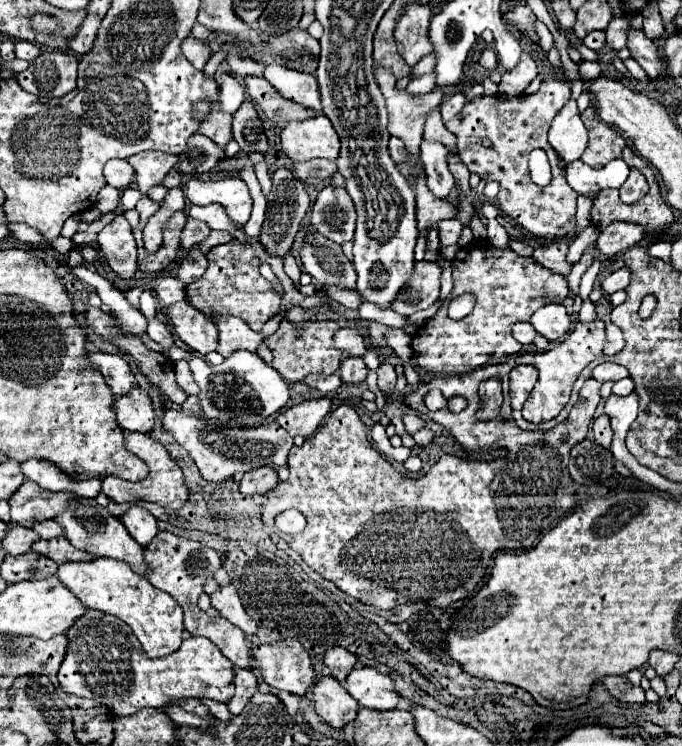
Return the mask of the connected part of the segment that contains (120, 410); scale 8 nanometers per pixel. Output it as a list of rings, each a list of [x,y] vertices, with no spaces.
[[[131,389],[131,393],[117,397],[113,403],[117,423],[125,431],[139,431],[139,433],[149,433],[153,429],[153,407],[151,399],[139,389]]]

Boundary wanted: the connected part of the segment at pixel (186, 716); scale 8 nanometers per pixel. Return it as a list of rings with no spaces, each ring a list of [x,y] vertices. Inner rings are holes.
[[[187,699],[187,703],[179,703],[179,707],[167,707],[167,717],[177,725],[191,725],[205,729],[209,723],[209,711],[197,699]]]

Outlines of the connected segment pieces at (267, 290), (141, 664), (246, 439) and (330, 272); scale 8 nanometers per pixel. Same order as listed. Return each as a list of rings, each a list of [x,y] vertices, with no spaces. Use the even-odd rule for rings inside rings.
[[[231,239],[229,243],[213,247],[213,251],[207,253],[207,259],[209,267],[205,275],[197,285],[187,285],[185,289],[187,303],[203,311],[211,321],[229,313],[241,317],[253,331],[261,331],[261,327],[279,311],[279,293],[273,289],[271,281],[259,275],[259,259],[255,257],[255,251],[249,245]]]
[[[87,609],[85,615],[81,615],[69,627],[69,631],[65,635],[67,635],[69,645],[67,645],[67,655],[65,655],[59,675],[57,675],[61,689],[65,693],[95,699],[97,703],[103,703],[105,707],[109,707],[115,715],[133,715],[133,713],[141,711],[143,707],[159,709],[159,707],[165,707],[169,701],[183,699],[183,697],[207,697],[207,699],[227,703],[235,693],[233,663],[207,637],[191,635],[191,637],[183,639],[181,647],[177,651],[173,651],[171,655],[151,659],[151,657],[147,657],[139,639],[135,639],[135,635],[133,635],[131,627],[127,627],[127,623],[123,623],[121,619],[115,619],[115,615],[107,615],[107,613],[91,611],[91,609]]]
[[[165,409],[161,423],[177,443],[187,449],[207,481],[225,481],[237,473],[247,473],[265,465],[277,469],[287,465],[287,453],[293,447],[293,437],[277,421],[259,427],[229,427],[221,423],[217,427],[217,421],[205,421],[195,415],[183,415],[177,409]]]
[[[323,235],[313,245],[301,249],[301,265],[321,287],[335,285],[355,291],[357,273],[353,263],[343,255],[341,245],[331,243]]]

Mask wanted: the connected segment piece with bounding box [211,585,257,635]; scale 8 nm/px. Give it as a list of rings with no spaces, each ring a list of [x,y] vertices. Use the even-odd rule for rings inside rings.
[[[233,585],[229,587],[219,587],[213,595],[211,595],[211,605],[225,617],[229,619],[231,623],[235,623],[237,627],[241,627],[241,631],[245,635],[255,635],[257,633],[257,621],[253,621],[243,605],[241,605],[241,599],[235,591]]]

